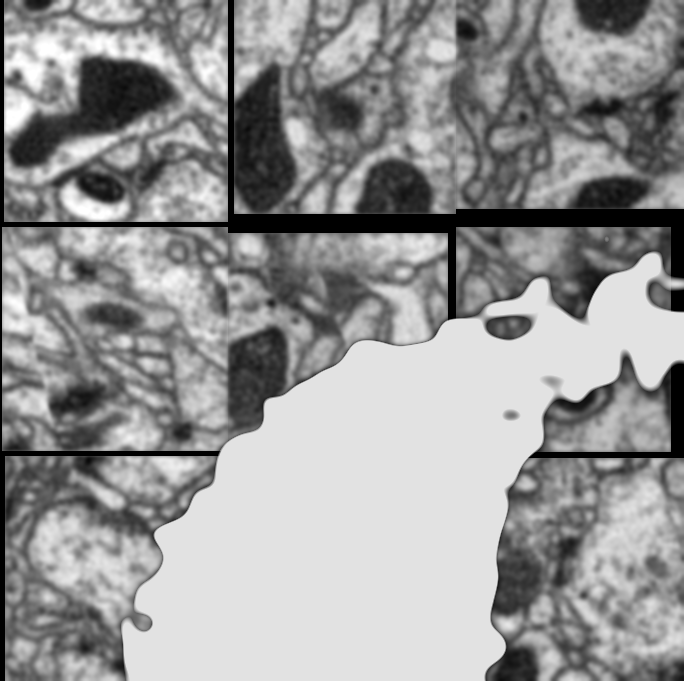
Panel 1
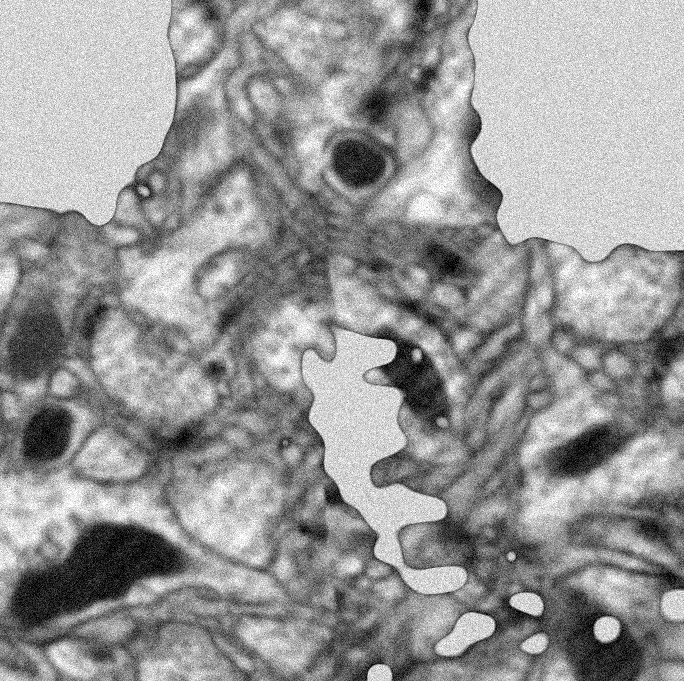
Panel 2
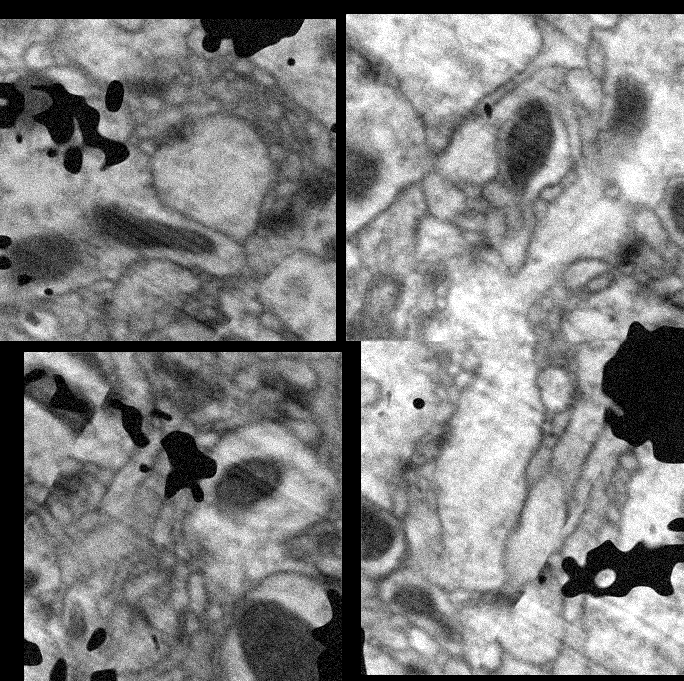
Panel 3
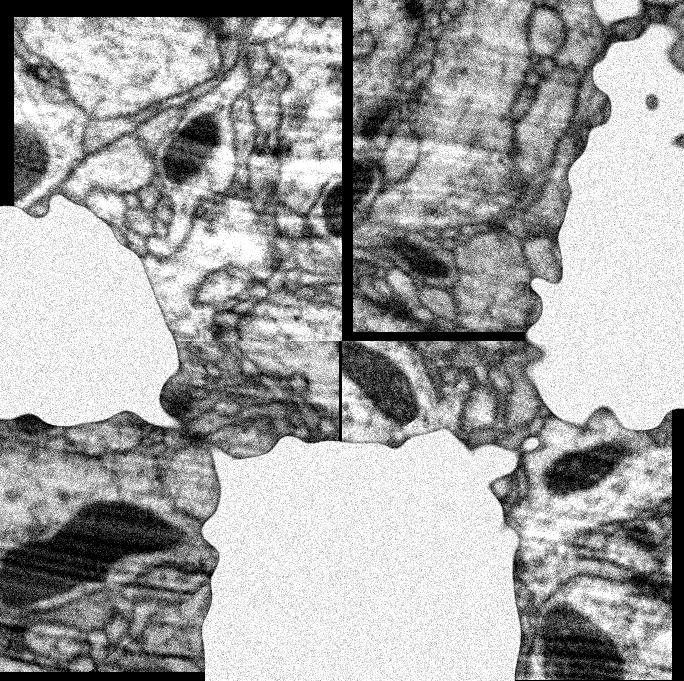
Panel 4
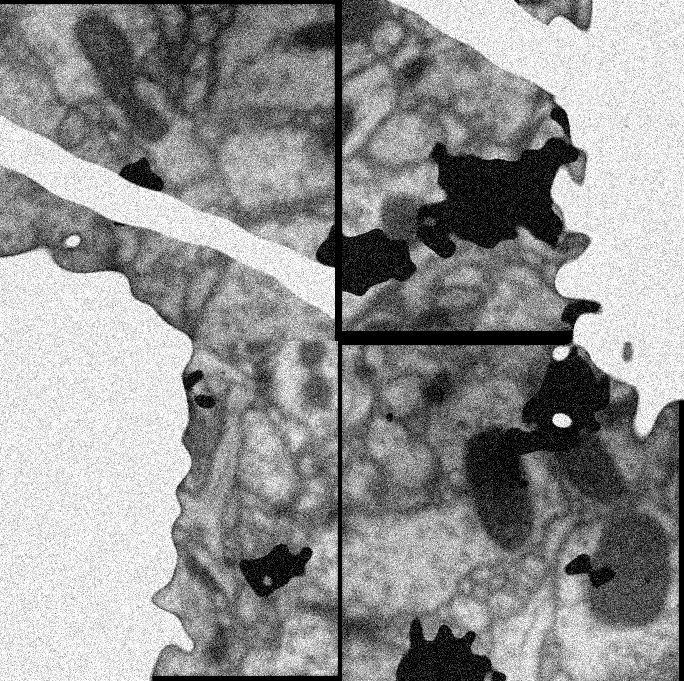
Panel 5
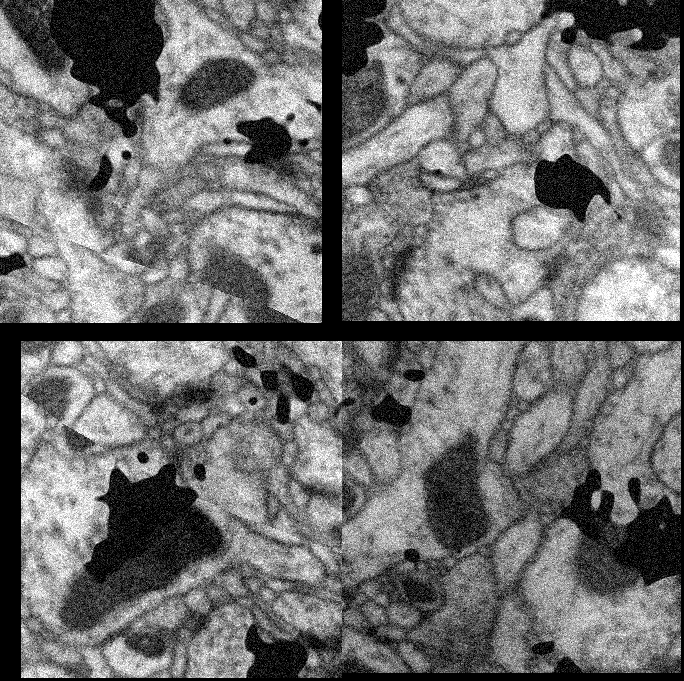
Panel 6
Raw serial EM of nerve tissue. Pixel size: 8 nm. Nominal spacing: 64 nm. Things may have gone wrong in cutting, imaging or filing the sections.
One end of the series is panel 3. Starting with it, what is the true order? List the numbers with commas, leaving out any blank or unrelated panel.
3, 4, 2, 6, 1, 5

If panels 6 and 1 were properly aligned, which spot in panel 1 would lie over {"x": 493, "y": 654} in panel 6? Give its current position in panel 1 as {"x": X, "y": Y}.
{"x": 520, "y": 90}

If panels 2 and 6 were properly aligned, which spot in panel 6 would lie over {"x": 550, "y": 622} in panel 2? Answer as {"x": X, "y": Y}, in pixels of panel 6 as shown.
{"x": 180, "y": 268}

